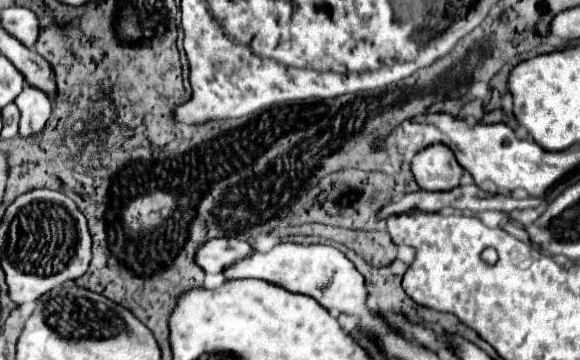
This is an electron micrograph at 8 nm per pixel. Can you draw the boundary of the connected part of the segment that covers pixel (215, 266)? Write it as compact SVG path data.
M215 238L197 250L197 264L207 274L221 274L225 268L241 258L247 258L251 252L251 246L237 238Z

